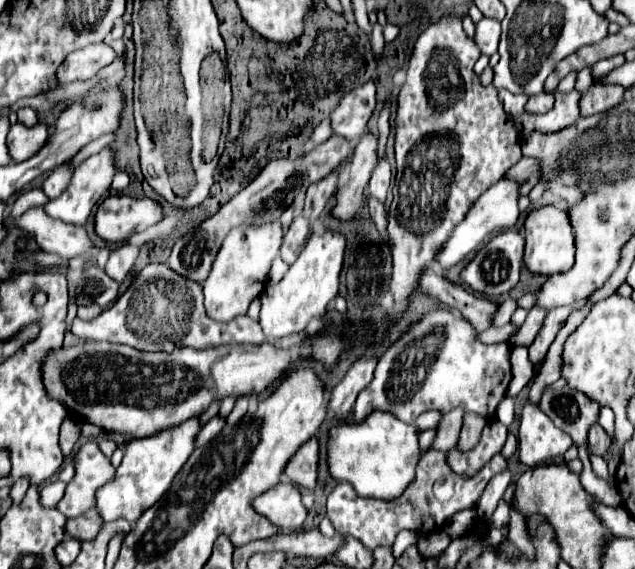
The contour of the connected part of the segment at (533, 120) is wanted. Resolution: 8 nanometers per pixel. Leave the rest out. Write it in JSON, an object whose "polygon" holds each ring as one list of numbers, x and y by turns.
{"polygon":[[554,90,555,107,543,115,531,115,531,113,521,113,519,115,519,133,531,135,533,131,541,133,553,133,563,127,569,127,579,119,579,97,581,93,571,91,563,93]]}

